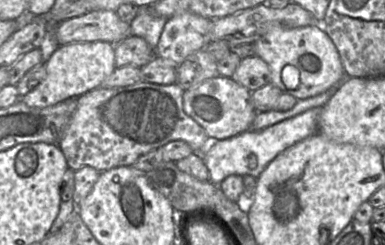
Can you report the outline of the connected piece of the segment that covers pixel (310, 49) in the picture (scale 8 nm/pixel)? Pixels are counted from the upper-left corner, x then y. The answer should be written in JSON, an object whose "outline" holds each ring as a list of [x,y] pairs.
{"outline":[[[322,22],[297,28],[273,27],[253,44],[255,55],[269,66],[271,83],[298,100],[319,95],[346,76],[338,50],[322,29]]]}

